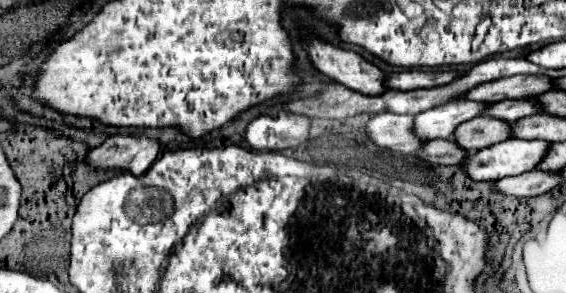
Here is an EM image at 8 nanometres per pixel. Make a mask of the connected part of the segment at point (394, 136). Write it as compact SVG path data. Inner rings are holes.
M377 112L363 126L363 132L379 148L399 154L413 154L423 142L411 134L411 122L413 116Z

